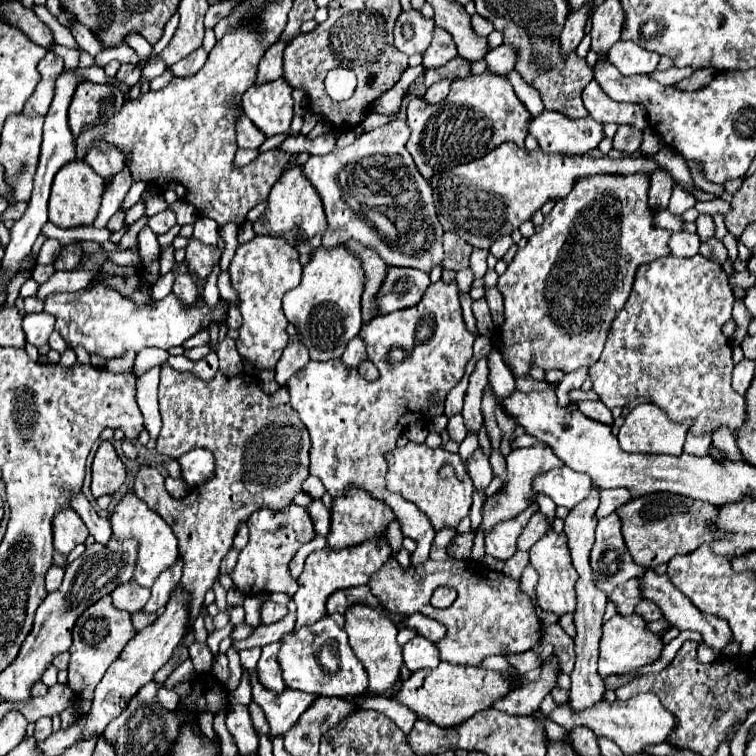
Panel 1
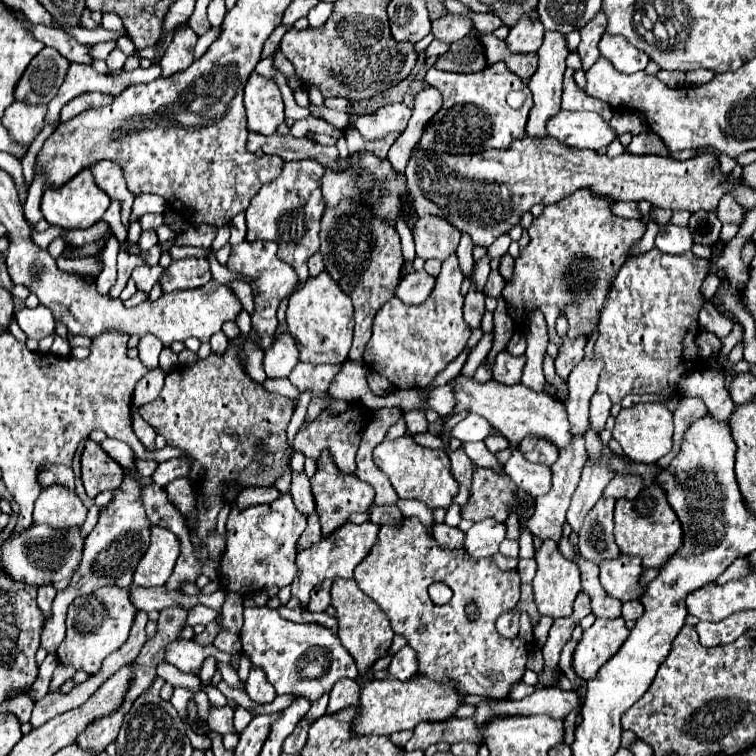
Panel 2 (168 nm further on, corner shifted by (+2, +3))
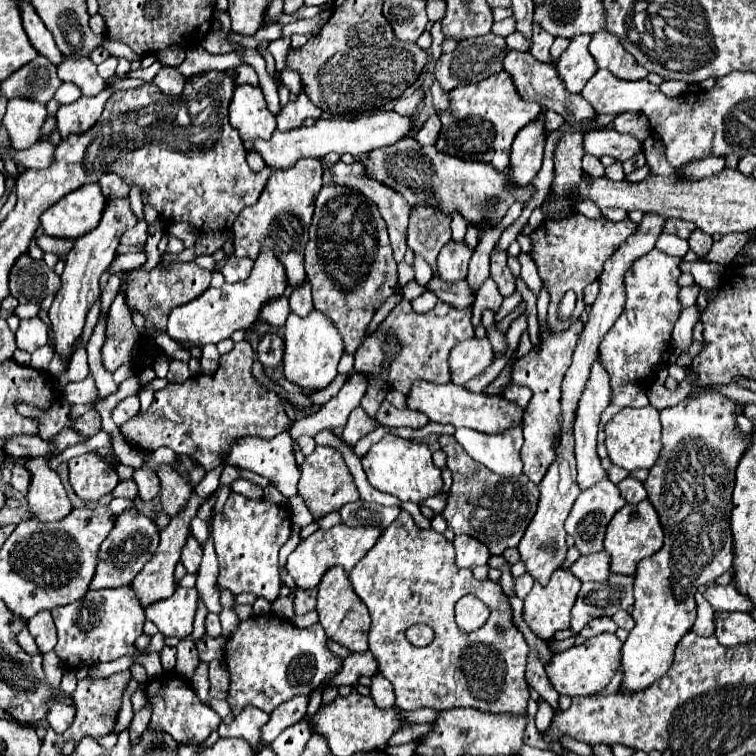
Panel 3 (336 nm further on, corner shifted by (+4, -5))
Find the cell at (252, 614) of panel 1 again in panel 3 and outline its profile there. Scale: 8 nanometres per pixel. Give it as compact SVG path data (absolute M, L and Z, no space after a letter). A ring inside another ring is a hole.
M263 614L263 616L253 616L249 620L243 620L239 624L239 628L227 638L225 644L225 668L229 672L229 694L227 694L227 702L231 708L233 716L239 716L247 706L255 706L267 714L271 714L281 702L297 696L297 694L311 694L319 682L341 668L341 658L333 656L327 648L327 638L323 632L323 626L313 624L307 628L295 628L289 620L277 616L277 614Z

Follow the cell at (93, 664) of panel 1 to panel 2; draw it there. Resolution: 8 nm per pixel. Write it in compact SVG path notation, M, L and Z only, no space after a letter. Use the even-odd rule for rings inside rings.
M105 586L83 598L77 598L67 612L67 634L57 650L59 662L69 664L75 670L83 670L89 676L97 674L103 666L103 660L119 650L129 638L135 610L137 608L133 608L127 598L127 588L119 586Z

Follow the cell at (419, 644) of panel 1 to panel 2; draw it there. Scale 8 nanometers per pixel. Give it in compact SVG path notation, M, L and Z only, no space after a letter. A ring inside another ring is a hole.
M405 646L393 656L393 662L389 664L389 674L399 680L407 680L417 674L417 668L419 668L417 652L411 646Z

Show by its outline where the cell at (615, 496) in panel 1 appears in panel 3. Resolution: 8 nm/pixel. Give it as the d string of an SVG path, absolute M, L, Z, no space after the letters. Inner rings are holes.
M627 476L625 480L619 482L619 490L621 490L621 496L629 502L629 504L639 504L641 500L647 498L647 492L643 488L643 484L631 476Z

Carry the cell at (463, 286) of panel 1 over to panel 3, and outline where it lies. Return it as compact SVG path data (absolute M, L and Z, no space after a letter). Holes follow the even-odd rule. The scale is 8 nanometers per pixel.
M453 212L453 216L451 216L451 232L453 232L453 240L463 240L465 230L467 230L465 218Z

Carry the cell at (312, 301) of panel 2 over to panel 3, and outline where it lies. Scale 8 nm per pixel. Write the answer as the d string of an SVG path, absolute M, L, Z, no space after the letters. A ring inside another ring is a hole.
M313 310L307 318L289 314L285 324L285 354L283 354L283 374L291 384L297 384L303 394L323 390L337 376L337 364L343 354L341 336L337 328L323 316Z

